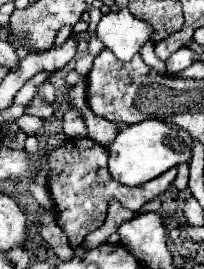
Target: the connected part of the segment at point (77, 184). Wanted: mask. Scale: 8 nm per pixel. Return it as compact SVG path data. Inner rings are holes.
M69 138L61 148L49 154L47 164L49 164L49 192L59 212L57 224L67 234L71 248L77 248L89 232L103 224L107 204L111 198L121 200L121 204L129 210L139 210L143 204L165 192L177 176L177 168L169 168L169 172L163 172L161 176L157 176L157 180L149 180L145 188L139 186L131 188L119 184L107 172L107 150L91 138Z

